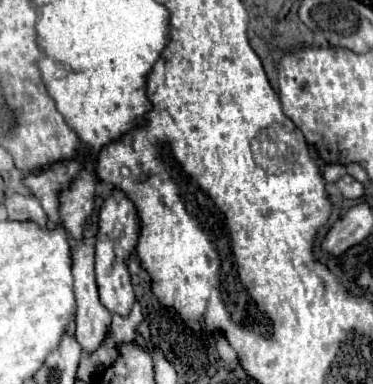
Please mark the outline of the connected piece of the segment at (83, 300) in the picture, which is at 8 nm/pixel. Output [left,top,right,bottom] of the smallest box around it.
[72,215,112,353]

